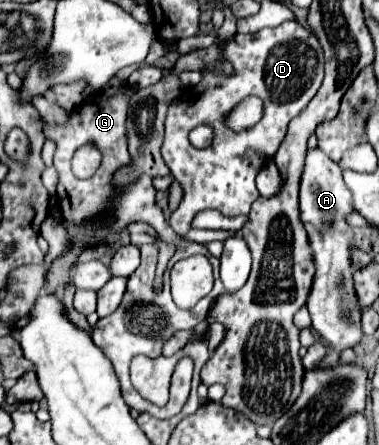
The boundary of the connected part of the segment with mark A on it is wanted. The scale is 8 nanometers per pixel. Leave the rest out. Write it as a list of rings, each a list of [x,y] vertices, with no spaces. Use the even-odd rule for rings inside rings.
[[[319,147],[307,149],[305,169],[299,183],[299,209],[301,223],[307,229],[309,245],[313,251],[315,277],[313,289],[307,299],[307,309],[313,319],[315,333],[327,341],[331,353],[327,353],[313,369],[335,369],[343,349],[353,349],[363,339],[361,327],[361,307],[353,283],[351,271],[351,247],[353,247],[353,229],[347,223],[347,215],[353,213],[351,191],[341,177],[341,167],[331,161]]]

